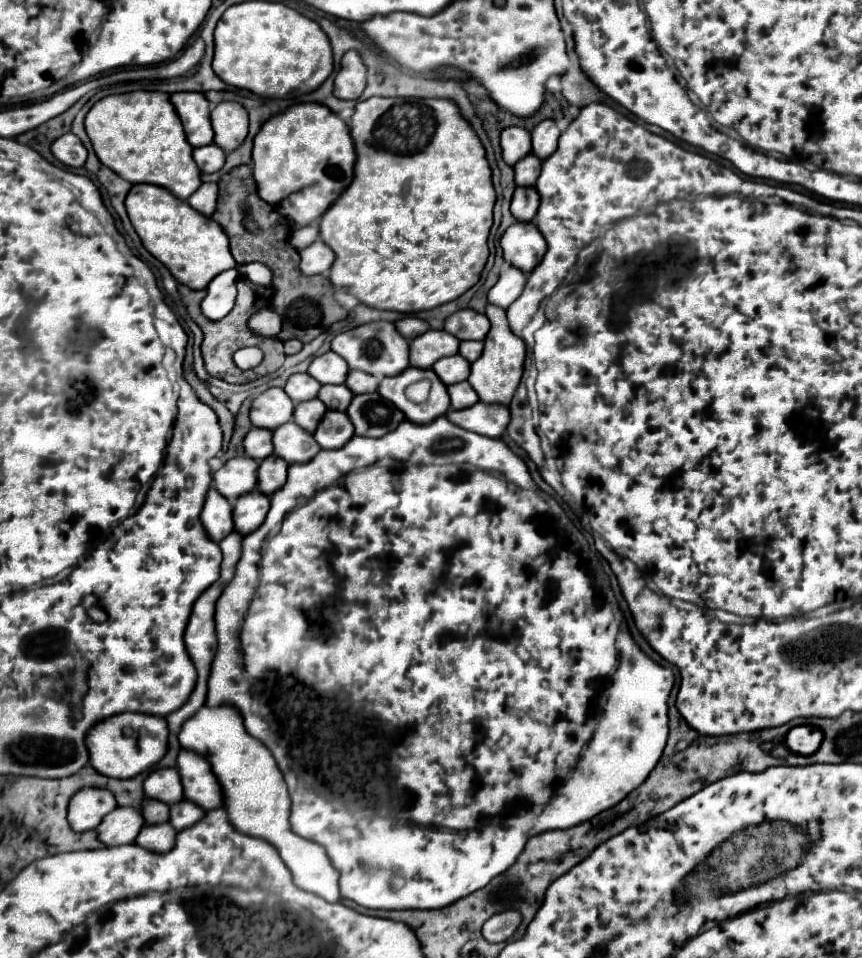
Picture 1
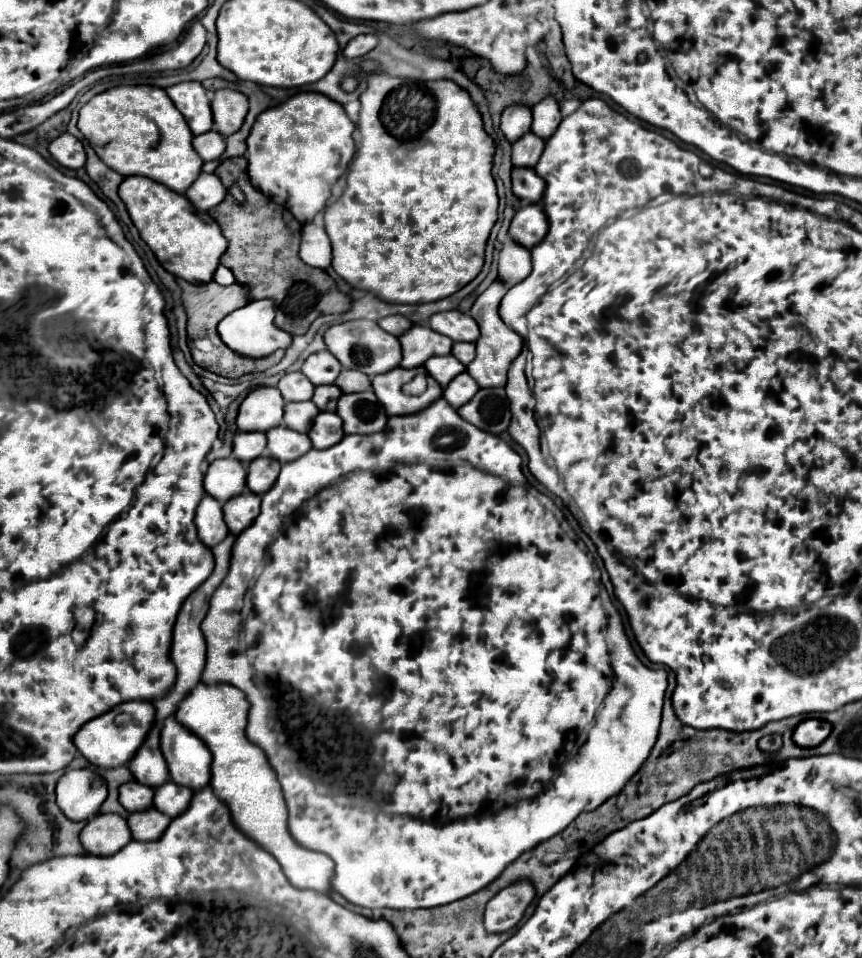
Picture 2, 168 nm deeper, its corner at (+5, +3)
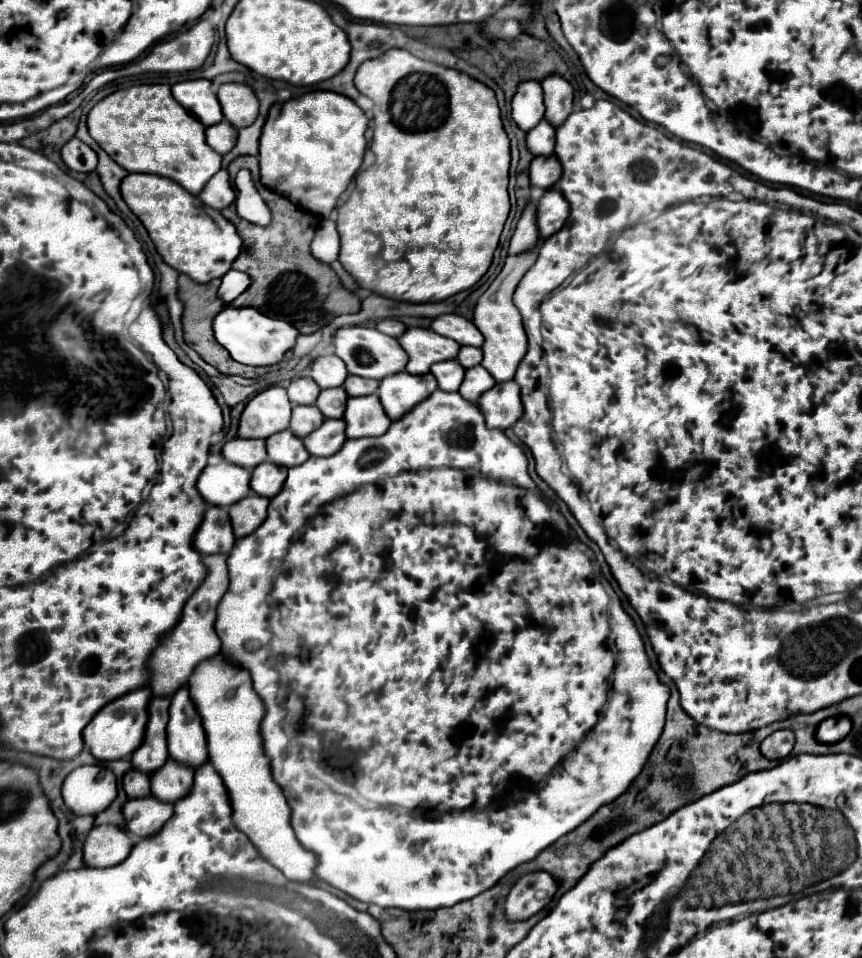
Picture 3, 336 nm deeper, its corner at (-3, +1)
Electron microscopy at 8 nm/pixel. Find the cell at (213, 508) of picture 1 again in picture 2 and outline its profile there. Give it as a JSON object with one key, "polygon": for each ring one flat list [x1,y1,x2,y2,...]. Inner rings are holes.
{"polygon":[[205,496,199,506,197,506,197,516,195,516,195,524,197,524,197,532,199,532,199,540,207,546,213,548,217,546,227,534,227,524,223,520,223,510,221,504,211,498]]}

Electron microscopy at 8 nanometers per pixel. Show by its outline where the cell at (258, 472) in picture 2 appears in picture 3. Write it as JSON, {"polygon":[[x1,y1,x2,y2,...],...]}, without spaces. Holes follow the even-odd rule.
{"polygon":[[263,462,253,470,251,476,251,488,265,498,273,498,275,494,279,494,279,490,283,488,283,482,287,478,287,468,271,464,271,462]]}

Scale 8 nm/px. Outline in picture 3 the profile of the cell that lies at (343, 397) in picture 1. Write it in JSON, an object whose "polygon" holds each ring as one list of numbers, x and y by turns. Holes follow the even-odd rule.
{"polygon":[[329,388,321,390,315,404,319,406,325,418,341,418,345,412,345,402,347,402,347,392,343,388]]}

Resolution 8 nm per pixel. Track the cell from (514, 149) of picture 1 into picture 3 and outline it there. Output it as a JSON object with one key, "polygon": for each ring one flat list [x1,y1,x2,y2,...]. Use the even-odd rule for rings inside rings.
{"polygon":[[535,80,521,82,517,88,517,94,513,96,511,108,513,108,511,116,523,132,529,132,531,128,535,128,535,124,539,124,539,120,543,120,545,116,541,84]]}

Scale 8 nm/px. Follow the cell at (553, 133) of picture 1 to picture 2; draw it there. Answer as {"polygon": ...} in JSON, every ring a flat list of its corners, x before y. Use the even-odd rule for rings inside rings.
{"polygon":[[553,96,543,98,537,106,533,106,533,126,531,130,535,134,541,134,543,140,547,140,559,126,561,122,561,112,559,112,559,104]]}

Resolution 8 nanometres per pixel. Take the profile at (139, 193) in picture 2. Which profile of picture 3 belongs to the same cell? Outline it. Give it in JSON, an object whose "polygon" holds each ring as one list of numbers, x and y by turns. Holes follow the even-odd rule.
{"polygon":[[127,174,121,184,121,194,147,228,157,252,171,268,191,276,199,284,223,278,231,270,231,262,241,252,241,238,221,212,207,208,179,184,155,174]]}

